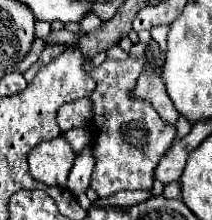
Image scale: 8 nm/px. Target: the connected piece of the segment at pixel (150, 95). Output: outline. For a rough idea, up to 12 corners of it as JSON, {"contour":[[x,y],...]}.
{"contour":[[151,40],[135,96],[149,102],[167,124],[179,114],[167,98],[165,52]]}

